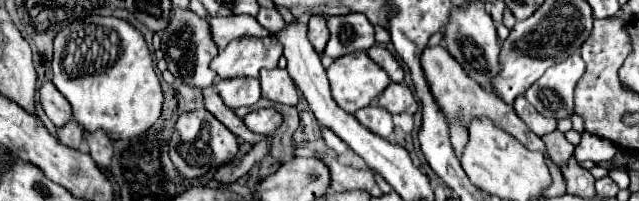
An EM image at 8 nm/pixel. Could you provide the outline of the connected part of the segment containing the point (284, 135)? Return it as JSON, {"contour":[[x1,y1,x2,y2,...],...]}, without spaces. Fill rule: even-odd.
{"contour":[[273,105,281,115,283,115,283,125,271,135,271,155,279,161,283,161,283,157,293,157,295,145,291,141,291,135,295,133,295,129,299,127,299,115,295,107,285,107,285,105]]}

